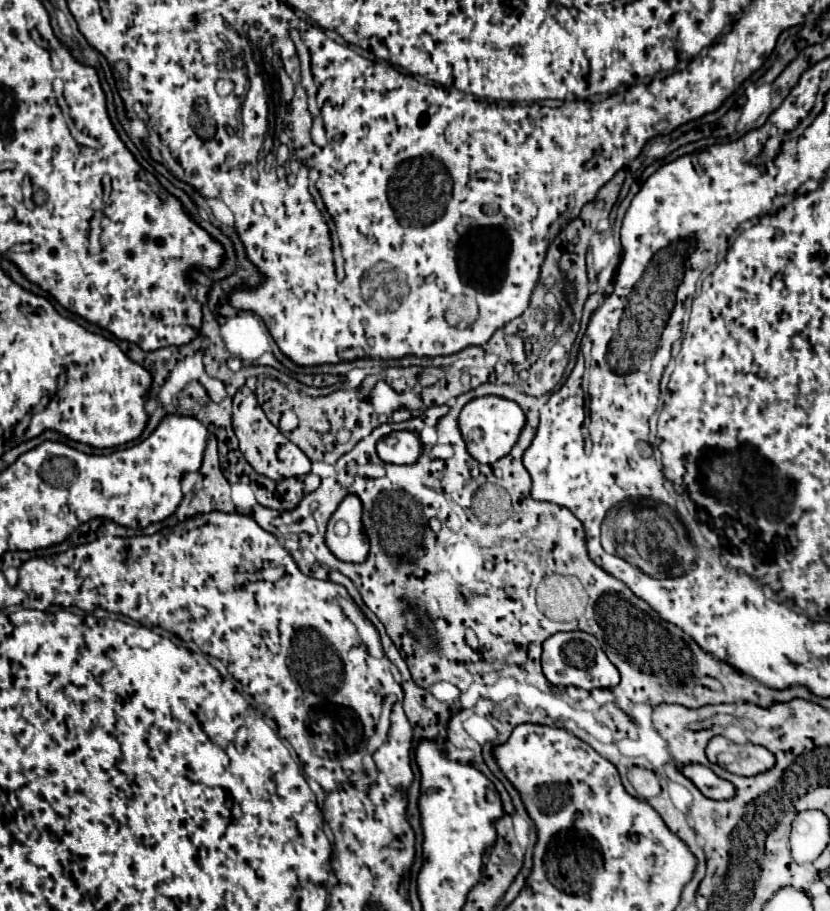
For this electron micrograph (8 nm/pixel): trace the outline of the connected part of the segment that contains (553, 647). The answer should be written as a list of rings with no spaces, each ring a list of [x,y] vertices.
[[[571,631],[571,633],[555,633],[543,643],[543,675],[553,685],[575,685],[581,689],[597,689],[597,687],[615,687],[619,683],[619,671],[617,667],[607,659],[605,651],[601,649],[599,641],[583,631]]]

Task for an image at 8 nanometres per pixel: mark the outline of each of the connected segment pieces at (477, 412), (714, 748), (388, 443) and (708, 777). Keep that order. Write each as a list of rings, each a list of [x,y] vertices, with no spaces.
[[[487,395],[487,397],[469,401],[459,415],[459,429],[467,445],[467,451],[479,463],[495,463],[497,459],[507,455],[517,443],[523,425],[525,425],[523,409],[515,401],[509,401],[497,395]]]
[[[713,737],[707,745],[707,757],[711,763],[725,767],[735,775],[759,775],[767,769],[773,769],[775,755],[761,745],[737,745],[725,737]]]
[[[395,431],[377,443],[377,455],[385,463],[397,465],[413,465],[423,451],[423,445],[415,433]]]
[[[683,765],[681,771],[709,799],[731,799],[731,797],[735,797],[735,785],[717,777],[705,765]]]

